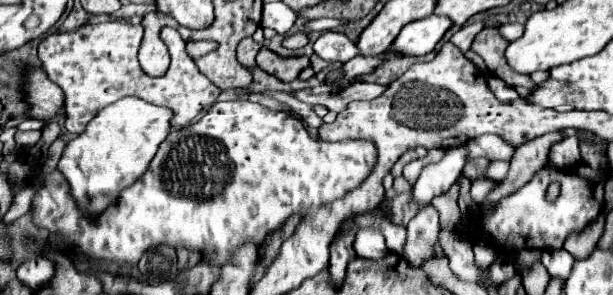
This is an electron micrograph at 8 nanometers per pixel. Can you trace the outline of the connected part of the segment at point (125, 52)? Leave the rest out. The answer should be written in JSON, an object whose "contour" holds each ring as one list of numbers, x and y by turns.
{"contour":[[106,21,98,25,82,25,74,31,52,33,42,39,38,45,38,57,48,79,64,91,68,133,80,135,100,109,128,95,172,109,172,127,176,129,190,125,204,107,212,105,218,99,220,89,216,89,216,85,200,73,196,63,188,57,186,43,182,41,180,33,172,27,164,27,160,33,160,39,170,51,170,67,162,77,148,77,138,63,142,33,144,29,140,25]]}

